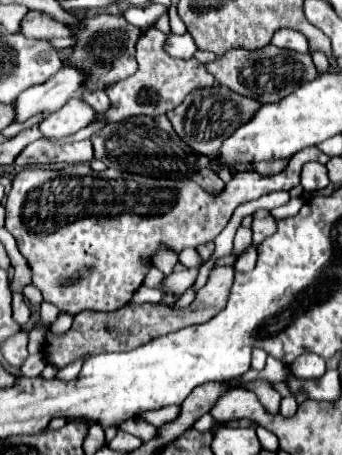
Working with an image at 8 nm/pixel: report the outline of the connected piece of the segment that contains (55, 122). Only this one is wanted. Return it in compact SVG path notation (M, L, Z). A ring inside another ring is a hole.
M79 98L69 100L61 110L51 112L41 124L39 130L43 136L53 136L53 138L63 138L69 134L75 134L77 130L85 128L91 124L95 110L85 104Z

